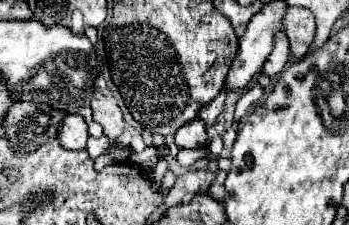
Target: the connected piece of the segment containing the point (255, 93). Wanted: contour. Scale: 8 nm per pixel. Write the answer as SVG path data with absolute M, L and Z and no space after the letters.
M254 85L251 89L245 90L239 98L235 113L234 120L239 121L247 113L246 107L252 107L253 104L257 103L263 96L263 88L260 85Z

